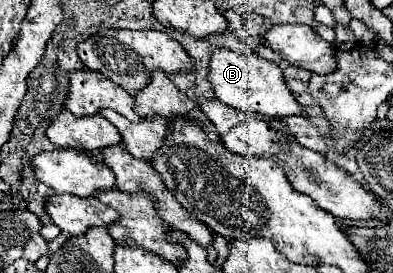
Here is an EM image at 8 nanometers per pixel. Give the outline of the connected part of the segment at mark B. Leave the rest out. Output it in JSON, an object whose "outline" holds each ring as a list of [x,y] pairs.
{"outline":[[[215,47],[211,49],[211,63],[207,75],[215,97],[235,109],[261,113],[267,117],[289,117],[289,115],[305,115],[305,109],[295,101],[291,91],[287,89],[279,65],[259,57],[259,55],[243,55],[239,51]]]}

